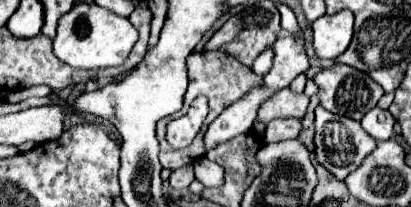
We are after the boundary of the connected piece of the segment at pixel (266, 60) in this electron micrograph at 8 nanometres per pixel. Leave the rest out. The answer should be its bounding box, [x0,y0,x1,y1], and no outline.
[251,49,273,75]

